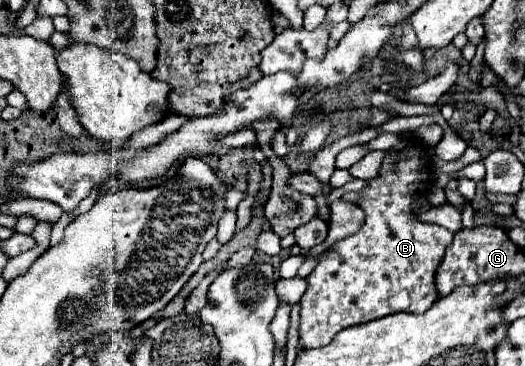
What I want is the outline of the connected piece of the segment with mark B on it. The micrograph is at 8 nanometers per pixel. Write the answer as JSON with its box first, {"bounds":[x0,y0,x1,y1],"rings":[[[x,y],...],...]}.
{"bounds":[299,137,453,347],"rings":[[[409,137],[407,145],[401,149],[407,151],[407,157],[401,157],[397,163],[393,163],[391,157],[383,161],[379,177],[371,179],[369,185],[361,191],[359,207],[365,211],[365,225],[351,237],[337,241],[325,257],[317,263],[313,273],[309,275],[309,285],[305,295],[301,297],[301,321],[299,321],[299,343],[301,347],[325,347],[333,341],[335,333],[339,329],[367,323],[391,313],[411,313],[421,315],[425,313],[437,299],[435,299],[435,267],[439,265],[439,259],[443,259],[443,251],[451,245],[453,233],[441,225],[433,223],[419,223],[413,219],[411,203],[417,195],[421,195],[421,189],[429,189],[433,183],[433,175],[419,173],[421,167],[431,167],[431,161],[425,157],[427,147],[415,139]]]}

